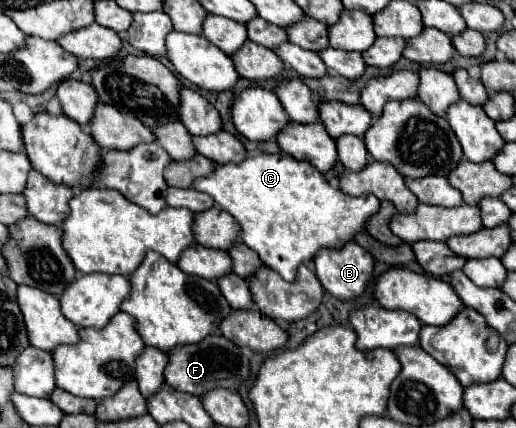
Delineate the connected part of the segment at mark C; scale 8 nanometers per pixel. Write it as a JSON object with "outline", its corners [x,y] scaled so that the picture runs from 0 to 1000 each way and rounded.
{"outline":[[[510,360],[498,369],[479,369],[463,383],[421,388],[421,397],[401,416],[378,421],[374,439],[405,453],[424,481],[432,481],[432,491],[440,491],[467,523],[467,561],[502,593],[514,621],[541,636],[541,645],[548,645],[556,659],[568,659],[576,650],[576,626],[587,612],[603,612],[622,579],[661,584],[669,570],[684,565],[692,547],[711,542],[711,514],[738,486],[734,463],[723,453],[696,463],[672,458],[638,435],[610,388],[548,360]]]}

